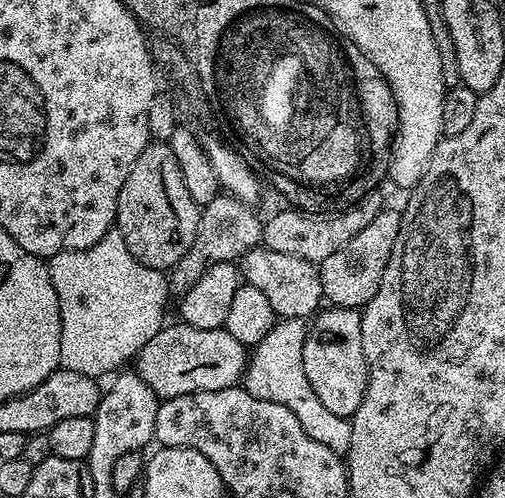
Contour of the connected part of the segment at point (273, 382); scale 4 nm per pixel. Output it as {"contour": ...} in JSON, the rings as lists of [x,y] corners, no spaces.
{"contour":[[[279,319],[270,333],[260,343],[253,345],[248,356],[244,387],[256,398],[288,406],[288,410],[300,418],[300,426],[304,426],[308,438],[316,438],[316,442],[324,442],[328,450],[345,454],[349,452],[352,442],[350,420],[330,413],[320,403],[320,398],[316,398],[312,386],[308,386],[308,378],[304,378],[304,342],[307,331],[306,320]]]}

